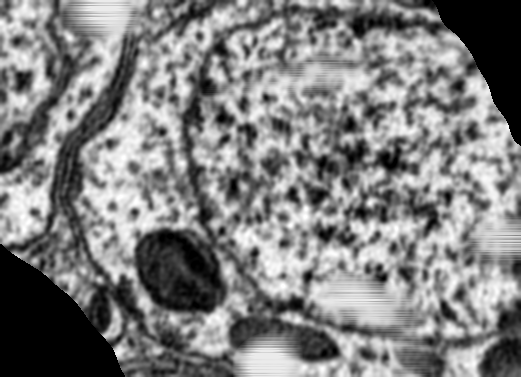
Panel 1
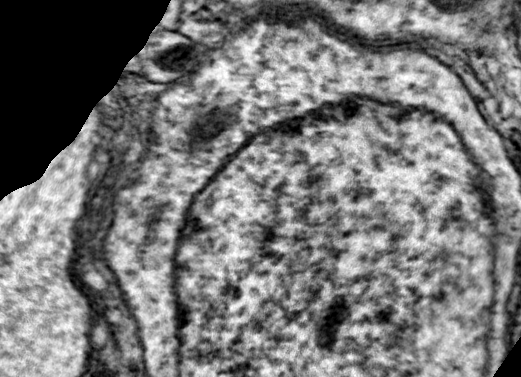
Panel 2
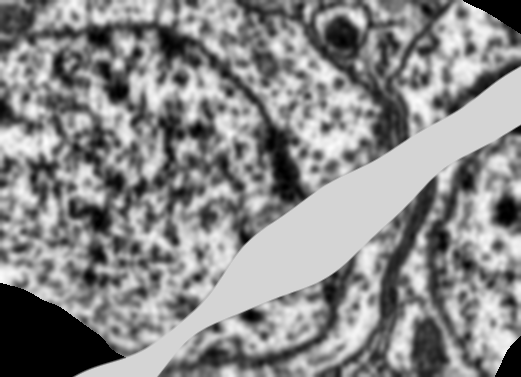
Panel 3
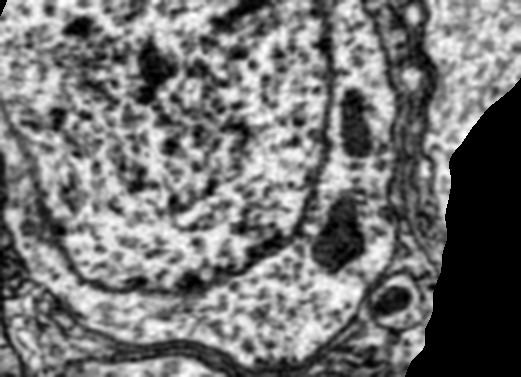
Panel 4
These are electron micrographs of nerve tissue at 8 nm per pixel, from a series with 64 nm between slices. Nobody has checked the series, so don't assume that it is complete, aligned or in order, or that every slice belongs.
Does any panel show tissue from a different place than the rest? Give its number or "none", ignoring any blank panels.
none

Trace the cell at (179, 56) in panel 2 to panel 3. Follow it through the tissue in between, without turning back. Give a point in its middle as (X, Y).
(341, 27)

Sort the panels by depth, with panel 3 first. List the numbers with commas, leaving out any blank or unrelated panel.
3, 2, 4, 1

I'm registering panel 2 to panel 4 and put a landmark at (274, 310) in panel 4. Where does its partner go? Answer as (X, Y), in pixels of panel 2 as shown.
(280, 69)

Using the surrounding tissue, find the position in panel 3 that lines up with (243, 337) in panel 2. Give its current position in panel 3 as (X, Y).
(78, 112)

